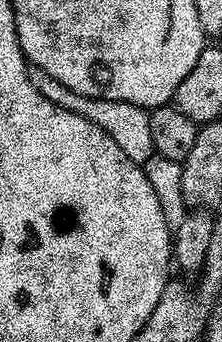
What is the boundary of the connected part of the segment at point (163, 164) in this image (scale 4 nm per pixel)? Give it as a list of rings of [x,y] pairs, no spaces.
[[[35,67],[29,68],[28,78],[34,83],[34,87],[38,87],[38,91],[42,91],[42,95],[46,95],[46,99],[50,99],[50,103],[58,103],[58,107],[66,107],[66,111],[74,111],[74,115],[80,115],[97,124],[102,131],[106,131],[114,139],[114,143],[117,143],[130,159],[143,164],[146,179],[150,179],[150,187],[154,187],[154,195],[158,195],[158,207],[162,207],[162,215],[168,226],[175,227],[184,222],[186,206],[182,195],[182,164],[174,159],[154,155],[149,110],[140,108],[136,104],[122,103],[121,100],[102,100],[78,95],[70,91],[70,87],[62,87],[62,83],[58,83],[58,79],[53,79],[51,75],[46,75],[46,71]]]

